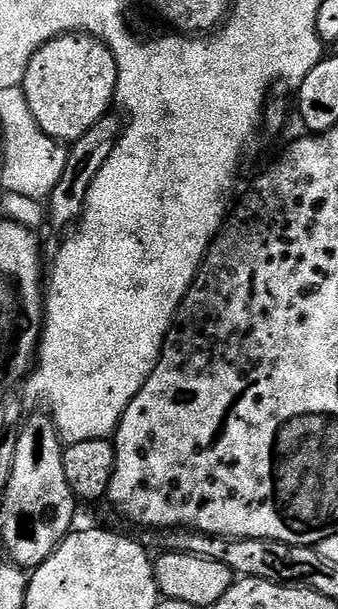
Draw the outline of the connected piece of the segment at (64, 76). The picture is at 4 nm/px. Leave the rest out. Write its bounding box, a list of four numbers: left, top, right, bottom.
[22,34,117,142]

